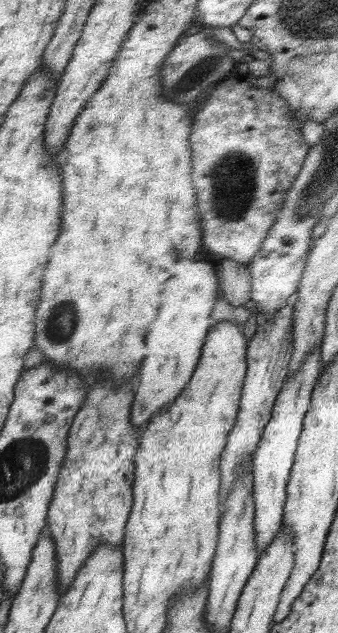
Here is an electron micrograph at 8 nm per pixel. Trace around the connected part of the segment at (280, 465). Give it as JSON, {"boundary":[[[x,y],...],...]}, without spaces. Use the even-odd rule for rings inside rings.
{"boundary":[[[321,345],[308,355],[307,362],[300,370],[284,383],[284,388],[277,399],[272,417],[265,424],[263,437],[252,455],[252,496],[256,504],[256,544],[260,554],[268,549],[281,531],[284,521],[284,507],[288,497],[288,481],[292,467],[296,461],[296,451],[299,449],[300,433],[303,430],[304,419],[311,410],[311,399],[316,383],[321,374]]]}

